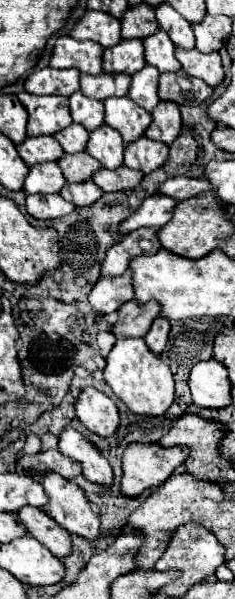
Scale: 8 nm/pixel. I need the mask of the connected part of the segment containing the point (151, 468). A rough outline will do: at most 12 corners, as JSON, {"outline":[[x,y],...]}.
{"outline":[[130,443],[122,495],[162,485],[186,461],[180,445]]}

